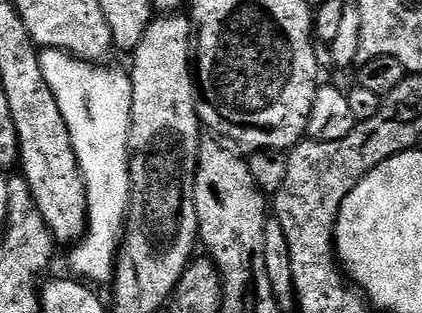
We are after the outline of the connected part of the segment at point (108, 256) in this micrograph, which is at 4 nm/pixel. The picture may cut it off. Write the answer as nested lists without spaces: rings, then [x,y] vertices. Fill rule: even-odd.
[[[41,49],[40,63],[42,76],[46,76],[46,84],[50,84],[50,92],[54,92],[58,108],[62,108],[62,120],[66,120],[70,128],[70,140],[78,156],[88,196],[88,228],[84,237],[71,247],[68,262],[77,279],[108,284],[116,273],[116,255],[120,252],[128,206],[132,202],[128,167],[132,80],[125,71],[123,74],[120,70],[107,70],[104,64],[82,62],[65,50]]]

